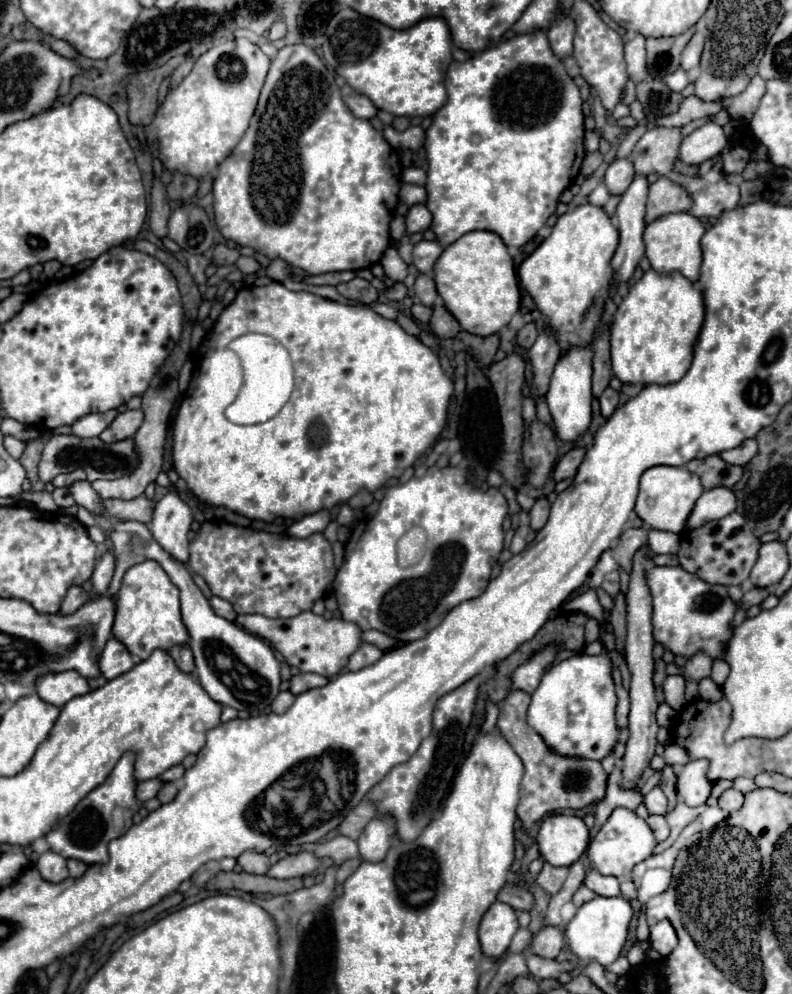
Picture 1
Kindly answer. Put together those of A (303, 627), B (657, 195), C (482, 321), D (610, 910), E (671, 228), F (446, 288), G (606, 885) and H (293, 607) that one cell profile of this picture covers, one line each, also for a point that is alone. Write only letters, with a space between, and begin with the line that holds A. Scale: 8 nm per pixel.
A
B
C F
D
E
G
H

